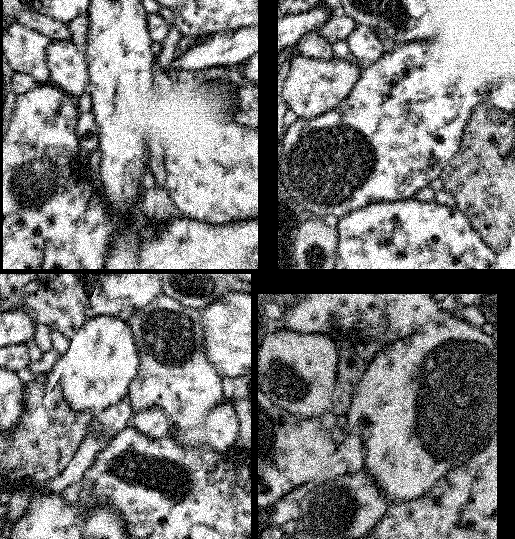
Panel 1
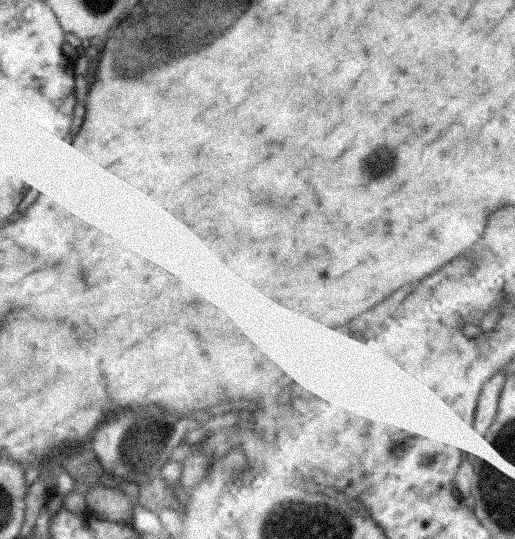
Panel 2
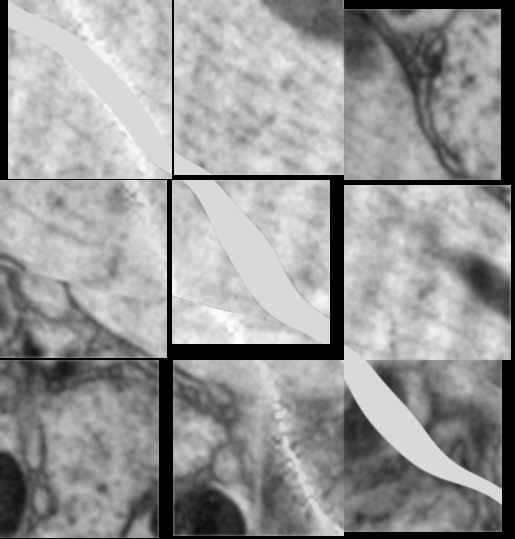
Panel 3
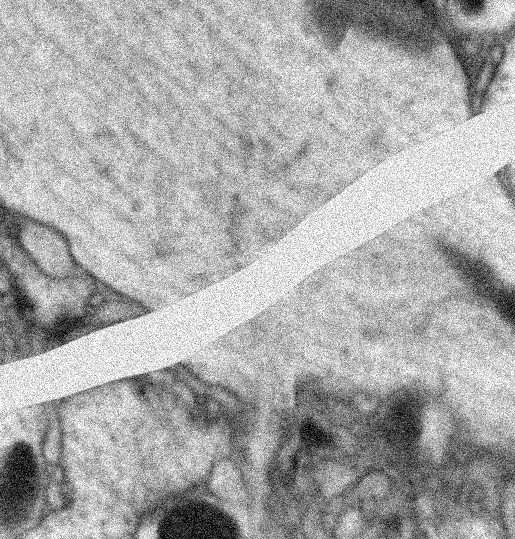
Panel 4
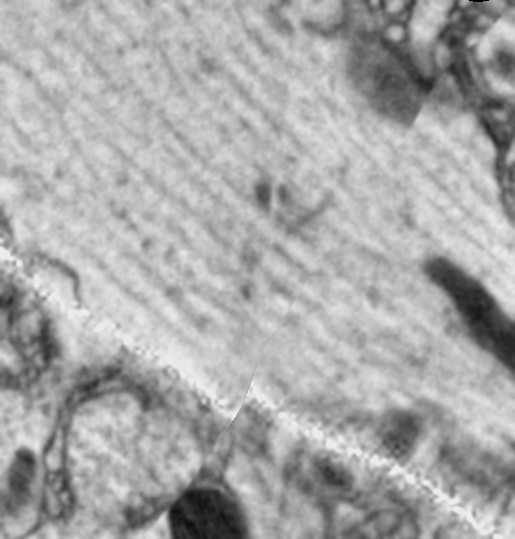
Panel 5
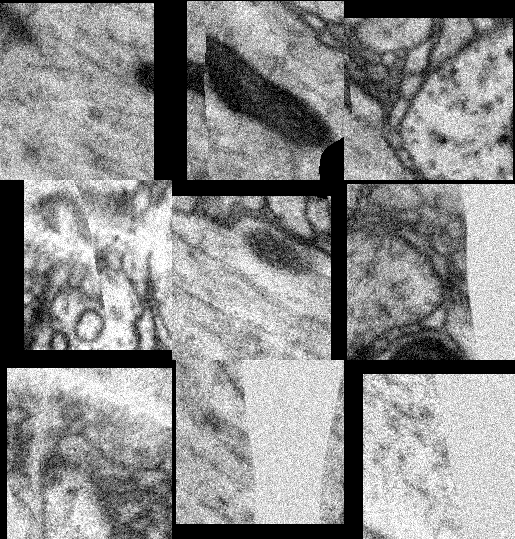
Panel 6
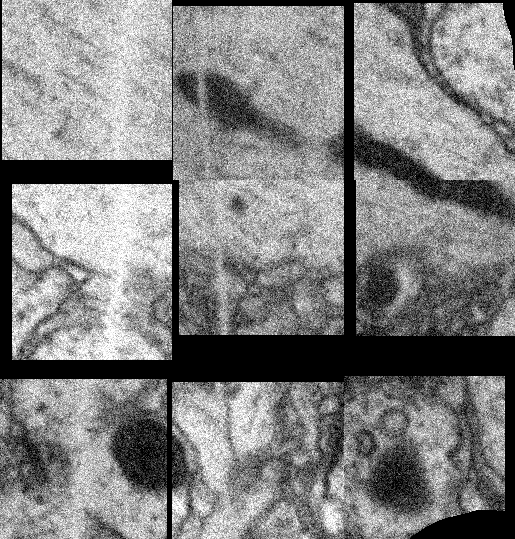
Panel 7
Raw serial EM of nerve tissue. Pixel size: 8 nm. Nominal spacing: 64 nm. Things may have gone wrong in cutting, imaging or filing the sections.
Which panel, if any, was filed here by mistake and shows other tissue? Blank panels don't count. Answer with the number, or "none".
1

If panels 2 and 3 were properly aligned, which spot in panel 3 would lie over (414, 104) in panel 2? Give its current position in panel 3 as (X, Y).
(109, 144)

